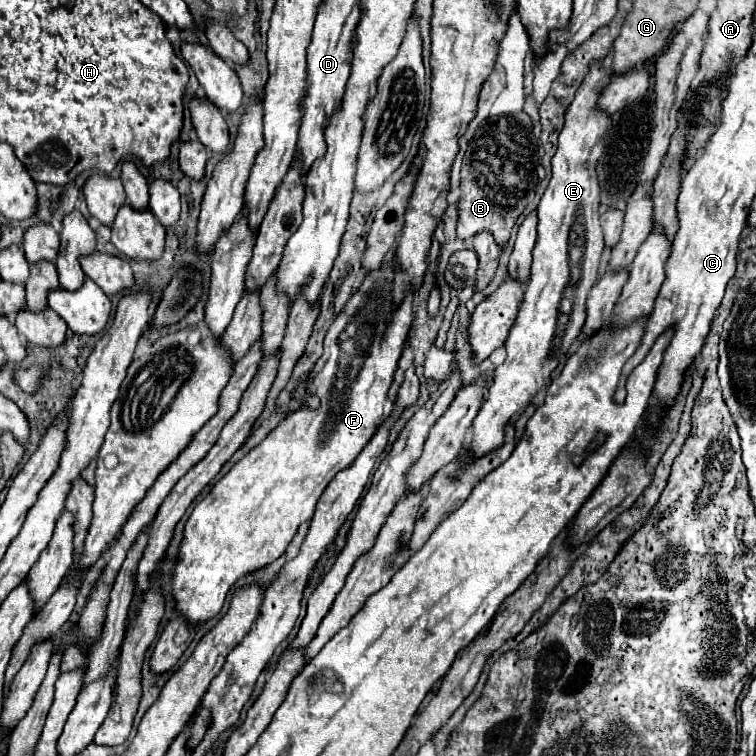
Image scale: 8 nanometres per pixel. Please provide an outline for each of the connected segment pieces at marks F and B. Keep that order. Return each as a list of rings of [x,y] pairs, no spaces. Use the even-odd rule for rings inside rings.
[[[392,258],[382,262],[378,270],[368,272],[362,280],[362,286],[358,286],[358,290],[348,298],[344,310],[330,326],[324,338],[324,352],[306,380],[306,396],[320,398],[320,406],[314,410],[308,404],[302,404],[302,408],[290,412],[256,448],[252,448],[240,462],[232,466],[224,478],[214,484],[208,496],[198,502],[190,514],[190,520],[184,528],[184,540],[180,544],[178,566],[174,570],[174,598],[178,614],[190,618],[192,624],[214,618],[224,604],[226,592],[240,576],[264,568],[286,552],[298,526],[314,516],[316,504],[328,482],[346,466],[350,466],[350,462],[354,462],[366,442],[370,442],[374,436],[378,422],[384,416],[388,390],[392,386],[394,372],[398,368],[414,320],[414,290],[410,286],[404,290],[404,300],[394,306],[392,286],[396,270],[398,260]]]
[[[504,114],[504,116],[490,116],[486,118],[480,128],[476,130],[474,138],[468,144],[468,150],[464,154],[462,162],[462,196],[458,200],[458,236],[460,238],[472,238],[480,230],[482,232],[472,238],[474,250],[478,252],[480,266],[478,266],[478,280],[474,290],[482,290],[488,286],[488,282],[494,276],[494,270],[498,266],[500,248],[506,246],[510,230],[518,216],[524,212],[528,200],[526,194],[532,192],[538,184],[536,168],[540,164],[538,158],[540,140],[534,136],[532,120],[528,114]],[[474,170],[474,172],[470,172]],[[478,182],[486,182],[490,188],[482,188]],[[496,238],[496,242],[494,242]]]

